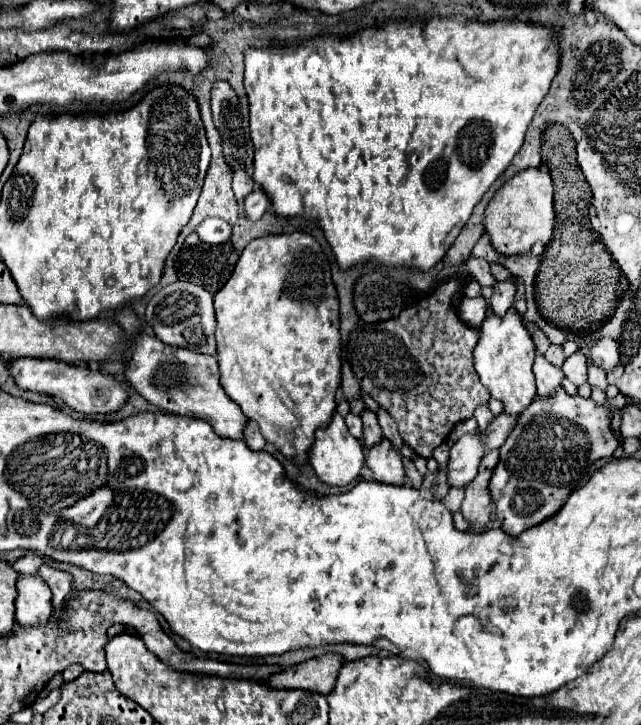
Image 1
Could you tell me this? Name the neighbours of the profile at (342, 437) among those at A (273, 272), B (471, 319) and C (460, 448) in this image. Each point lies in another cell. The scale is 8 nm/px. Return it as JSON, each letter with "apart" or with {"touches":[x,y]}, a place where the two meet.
{"A":{"touches":[315,434]},"B":"apart","C":"apart"}

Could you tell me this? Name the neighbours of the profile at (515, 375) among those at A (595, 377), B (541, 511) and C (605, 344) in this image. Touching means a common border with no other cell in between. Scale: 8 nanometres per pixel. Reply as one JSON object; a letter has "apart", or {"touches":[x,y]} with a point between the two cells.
{"A":"apart","B":{"touches":[527,406]},"C":"apart"}

